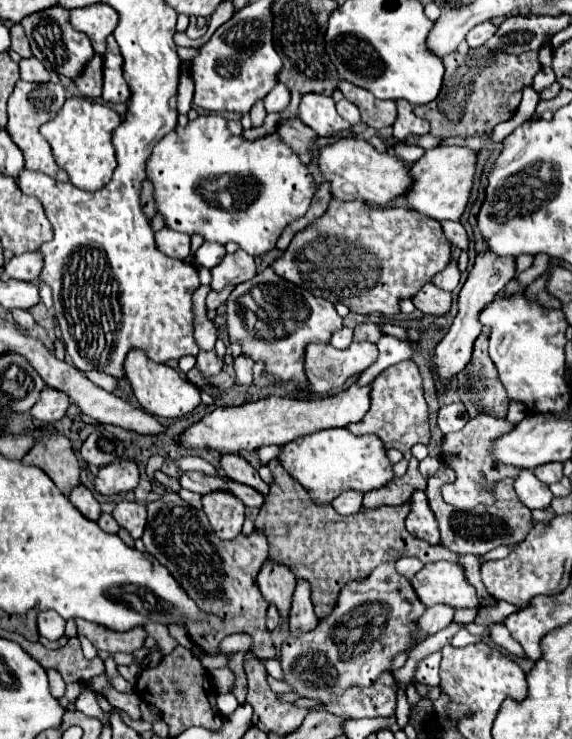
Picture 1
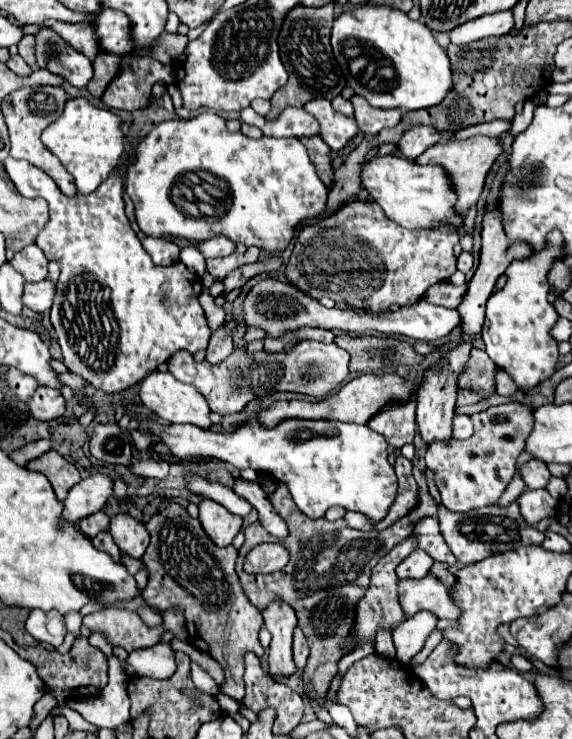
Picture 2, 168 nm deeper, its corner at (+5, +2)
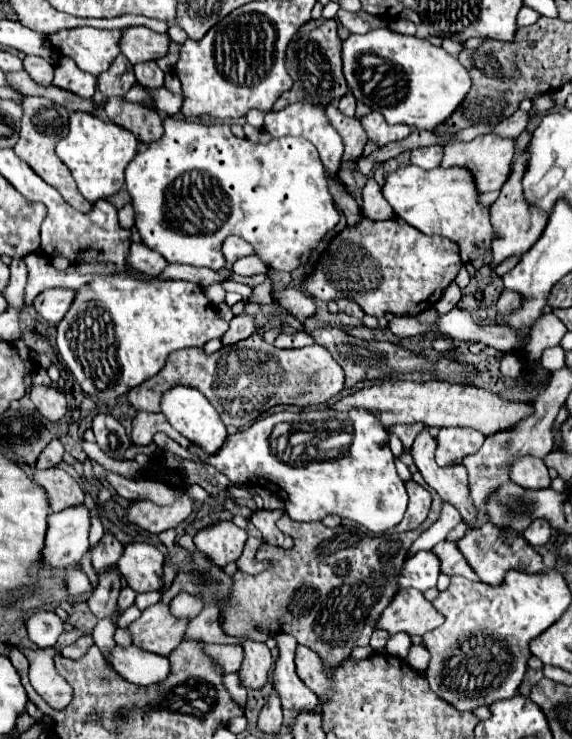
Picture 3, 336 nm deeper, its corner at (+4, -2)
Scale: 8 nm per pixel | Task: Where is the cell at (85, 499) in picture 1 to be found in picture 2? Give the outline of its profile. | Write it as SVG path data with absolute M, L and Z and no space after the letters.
M100 510L100 512L94 512L92 516L86 516L84 520L80 520L78 528L80 528L86 536L94 538L98 532L108 530L108 524L110 524L110 518Z

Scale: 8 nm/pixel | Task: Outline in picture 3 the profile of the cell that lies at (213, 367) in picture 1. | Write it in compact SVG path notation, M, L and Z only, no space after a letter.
M249 314L235 316L235 318L231 320L229 330L227 330L225 336L223 336L223 346L231 346L231 344L235 344L235 342L239 342L239 340L249 338L257 328L259 328L259 324L255 322L253 316L249 316Z

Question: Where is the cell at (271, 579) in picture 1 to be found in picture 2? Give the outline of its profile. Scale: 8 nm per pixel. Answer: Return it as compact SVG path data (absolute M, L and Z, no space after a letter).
M272 600L268 608L262 612L264 626L272 634L270 642L270 676L290 676L296 666L292 662L292 630L296 626L296 614L292 612L292 606L284 604L282 600Z

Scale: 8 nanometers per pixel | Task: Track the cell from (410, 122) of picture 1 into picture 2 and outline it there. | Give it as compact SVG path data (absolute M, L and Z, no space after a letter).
M418 124L418 126L408 128L408 132L404 132L404 136L398 142L398 150L406 158L418 158L426 148L430 148L438 142L440 142L440 132L436 128Z

